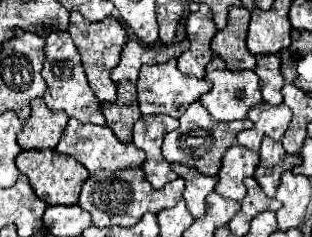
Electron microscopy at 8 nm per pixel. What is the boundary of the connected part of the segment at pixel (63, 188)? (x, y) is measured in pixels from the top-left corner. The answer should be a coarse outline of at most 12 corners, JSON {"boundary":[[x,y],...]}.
{"boundary":[[22,151],[16,167],[48,205],[72,205],[88,171],[74,157]]}

